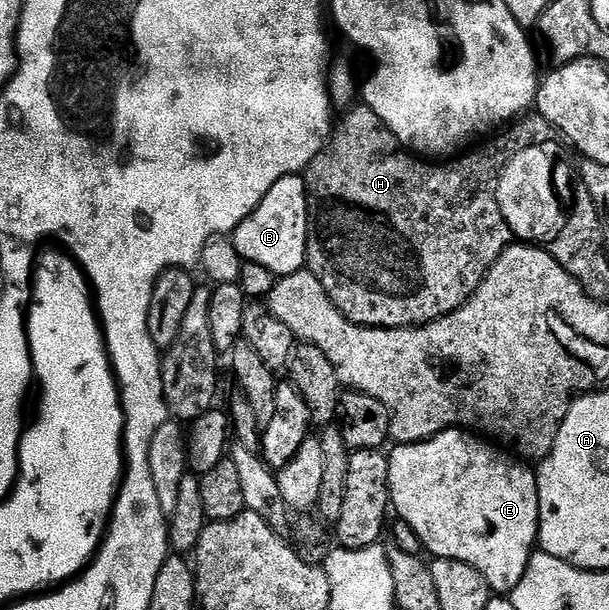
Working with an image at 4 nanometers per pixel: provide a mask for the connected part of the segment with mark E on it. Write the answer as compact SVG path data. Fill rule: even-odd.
M449 428L427 440L415 444L400 444L389 449L390 457L390 502L397 519L402 520L420 538L423 549L431 552L431 557L440 560L455 560L464 562L476 570L480 570L482 577L488 582L491 593L509 594L516 586L520 586L520 578L524 578L524 570L528 570L530 557L536 551L538 544L538 519L540 518L540 498L538 497L538 477L533 467L527 466L521 459L515 458L509 451L495 446L489 439L475 434L470 430Z

